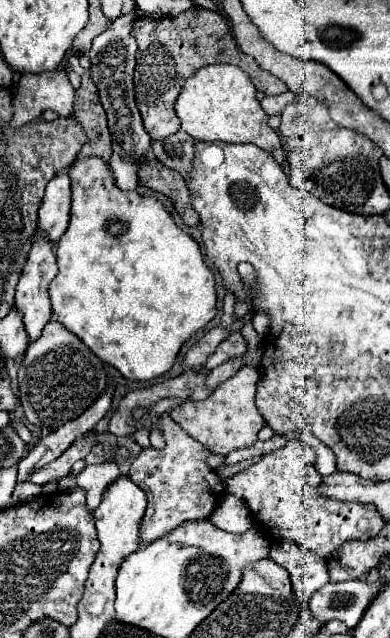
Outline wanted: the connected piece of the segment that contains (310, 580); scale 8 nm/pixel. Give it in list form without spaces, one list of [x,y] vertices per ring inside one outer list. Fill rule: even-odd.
[[[277,541],[271,545],[269,557],[289,571],[294,597],[299,604],[308,602],[313,591],[329,583],[325,557],[311,555],[311,551],[297,547],[297,543]],[[295,571],[299,571],[297,577]]]

